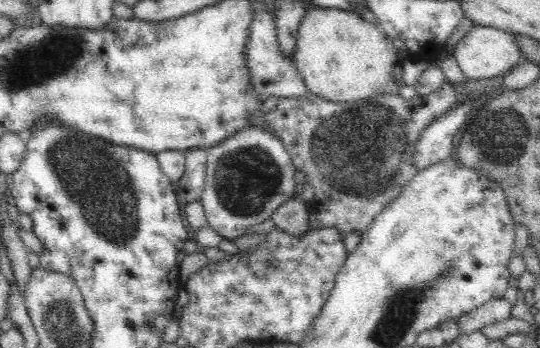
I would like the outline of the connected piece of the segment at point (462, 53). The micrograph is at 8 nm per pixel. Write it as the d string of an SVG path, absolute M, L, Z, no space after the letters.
M474 26L454 48L456 61L465 75L466 79L478 80L496 77L512 69L522 58L522 53L518 50L512 33L486 26Z

